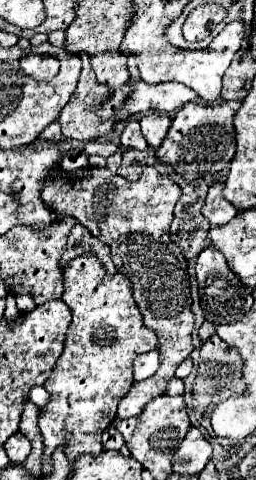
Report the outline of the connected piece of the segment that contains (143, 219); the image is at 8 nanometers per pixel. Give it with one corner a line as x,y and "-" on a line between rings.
145,165
137,181
127,181
107,169
87,167
75,173
61,173
57,179
47,177
43,187
43,201
59,215
75,217
93,237
111,249
111,259
119,273
133,285
133,299
143,315
143,321
159,337
159,369
143,383
133,383
129,393
119,401
117,419
137,417
143,407
157,395
163,395
175,369
191,355
191,295
187,259
171,241
169,227
173,207
181,197
181,187
173,177
161,175
153,165

